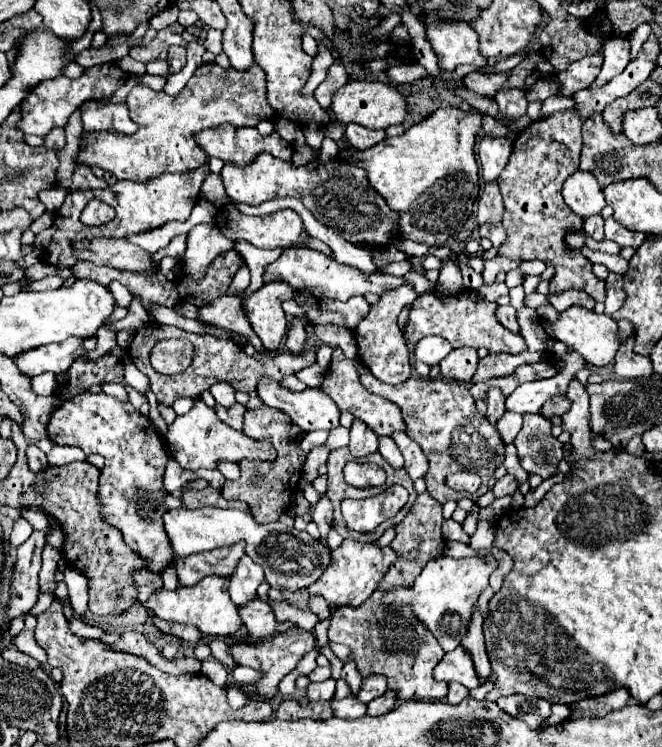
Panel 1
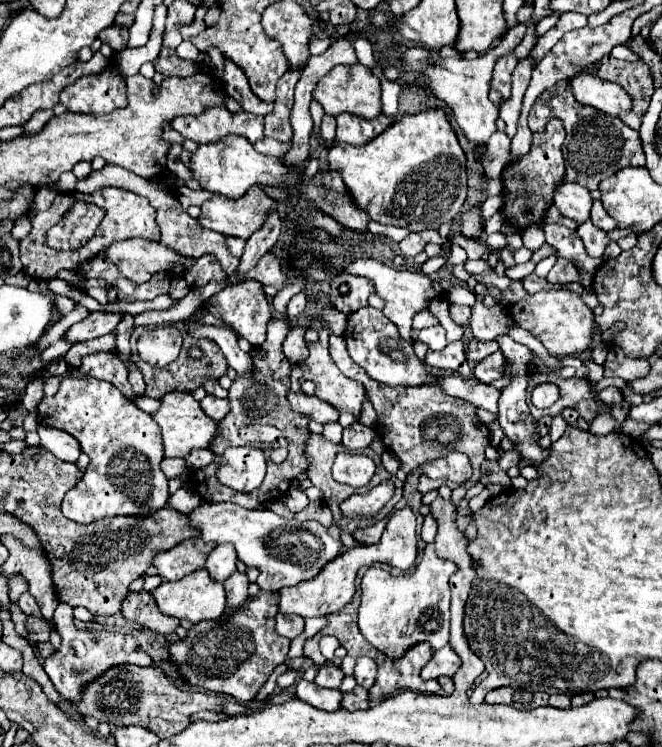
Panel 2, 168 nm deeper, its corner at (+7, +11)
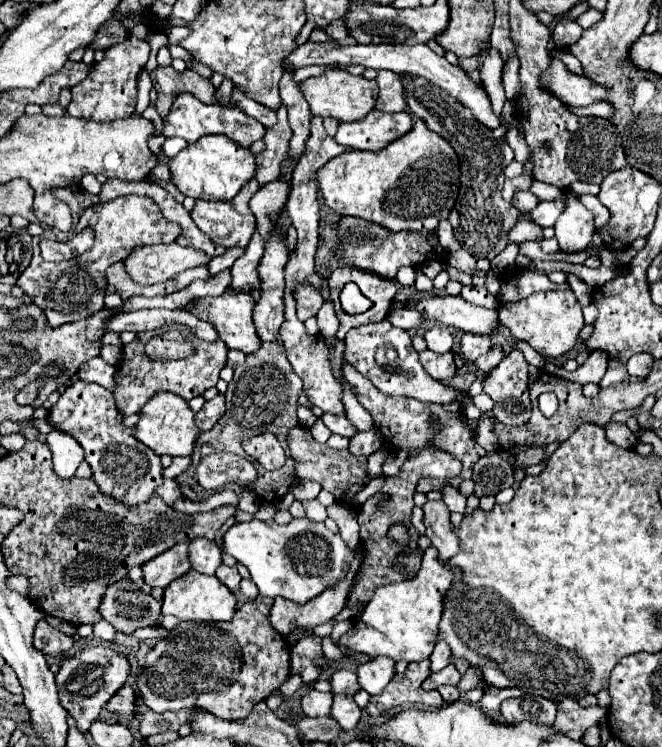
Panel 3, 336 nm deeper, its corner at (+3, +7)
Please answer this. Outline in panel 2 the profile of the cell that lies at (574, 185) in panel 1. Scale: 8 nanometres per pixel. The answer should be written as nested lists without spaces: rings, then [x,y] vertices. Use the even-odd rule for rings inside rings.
[[[563,182],[557,186],[557,192],[553,194],[553,204],[565,218],[571,218],[577,222],[577,226],[581,226],[589,218],[593,198],[589,190],[583,188],[581,184]]]

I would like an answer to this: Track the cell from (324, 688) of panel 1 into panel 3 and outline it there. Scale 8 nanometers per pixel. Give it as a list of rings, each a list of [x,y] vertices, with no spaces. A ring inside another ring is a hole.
[[[337,670],[333,676],[331,676],[331,692],[333,694],[355,694],[359,690],[359,684],[357,684],[357,674],[351,672],[351,670]]]

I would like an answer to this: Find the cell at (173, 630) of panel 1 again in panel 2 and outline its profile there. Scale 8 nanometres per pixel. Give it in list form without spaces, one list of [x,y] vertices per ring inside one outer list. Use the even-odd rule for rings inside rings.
[[[145,590],[129,592],[129,596],[125,596],[125,604],[121,604],[121,616],[157,634],[171,634],[179,626],[177,618],[159,612],[153,596]]]

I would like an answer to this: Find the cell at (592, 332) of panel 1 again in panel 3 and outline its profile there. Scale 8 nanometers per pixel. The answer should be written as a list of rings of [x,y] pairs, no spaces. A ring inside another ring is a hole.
[[[551,290],[539,292],[519,302],[505,302],[499,306],[499,322],[511,330],[519,340],[529,342],[543,358],[559,358],[575,348],[579,332],[583,328],[583,312],[571,290]]]

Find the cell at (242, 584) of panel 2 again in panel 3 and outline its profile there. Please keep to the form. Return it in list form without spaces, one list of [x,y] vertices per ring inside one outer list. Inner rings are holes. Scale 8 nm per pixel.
[[[221,566],[217,570],[217,578],[233,592],[233,594],[239,594],[239,584],[241,584],[241,574],[237,572],[237,568],[229,568],[229,566]]]

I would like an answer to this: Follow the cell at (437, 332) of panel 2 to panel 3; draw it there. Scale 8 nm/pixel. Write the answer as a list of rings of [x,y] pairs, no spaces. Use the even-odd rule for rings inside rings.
[[[431,328],[425,332],[425,342],[427,342],[427,348],[433,350],[433,352],[451,352],[451,346],[453,346],[453,336],[447,328]]]

